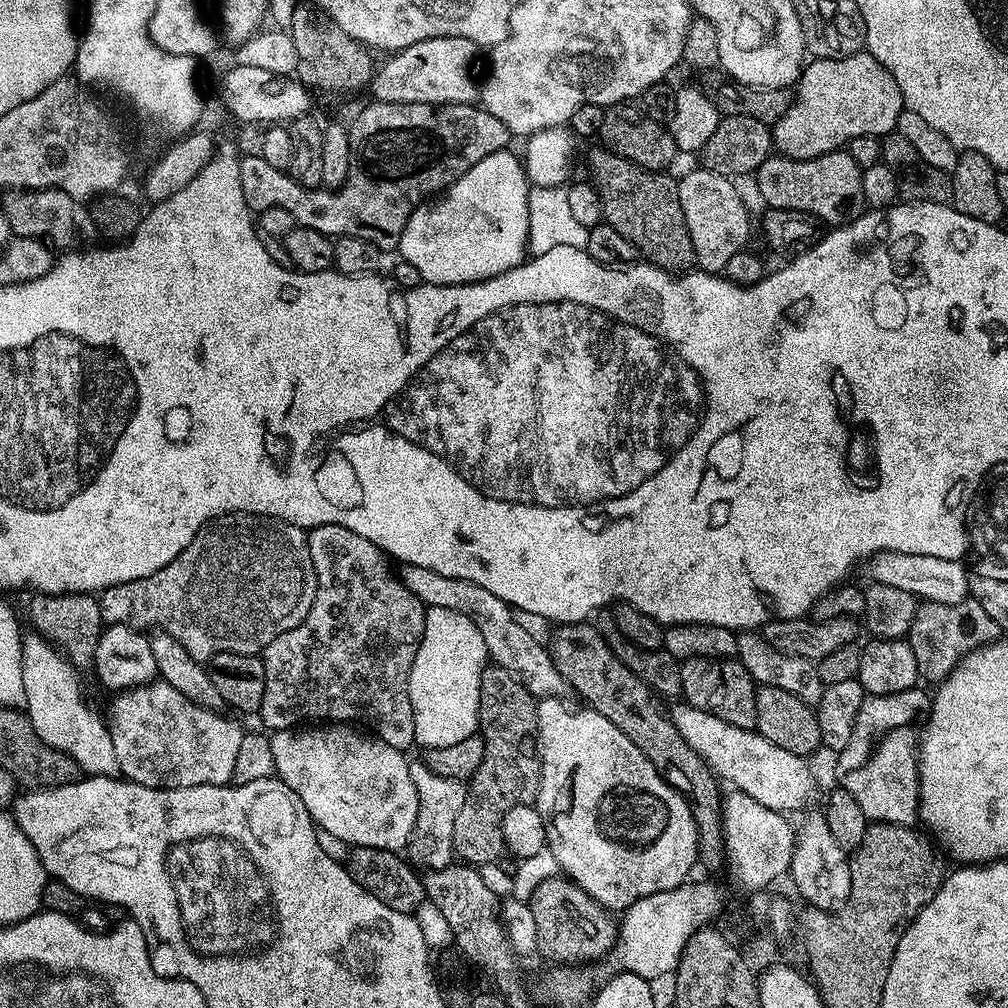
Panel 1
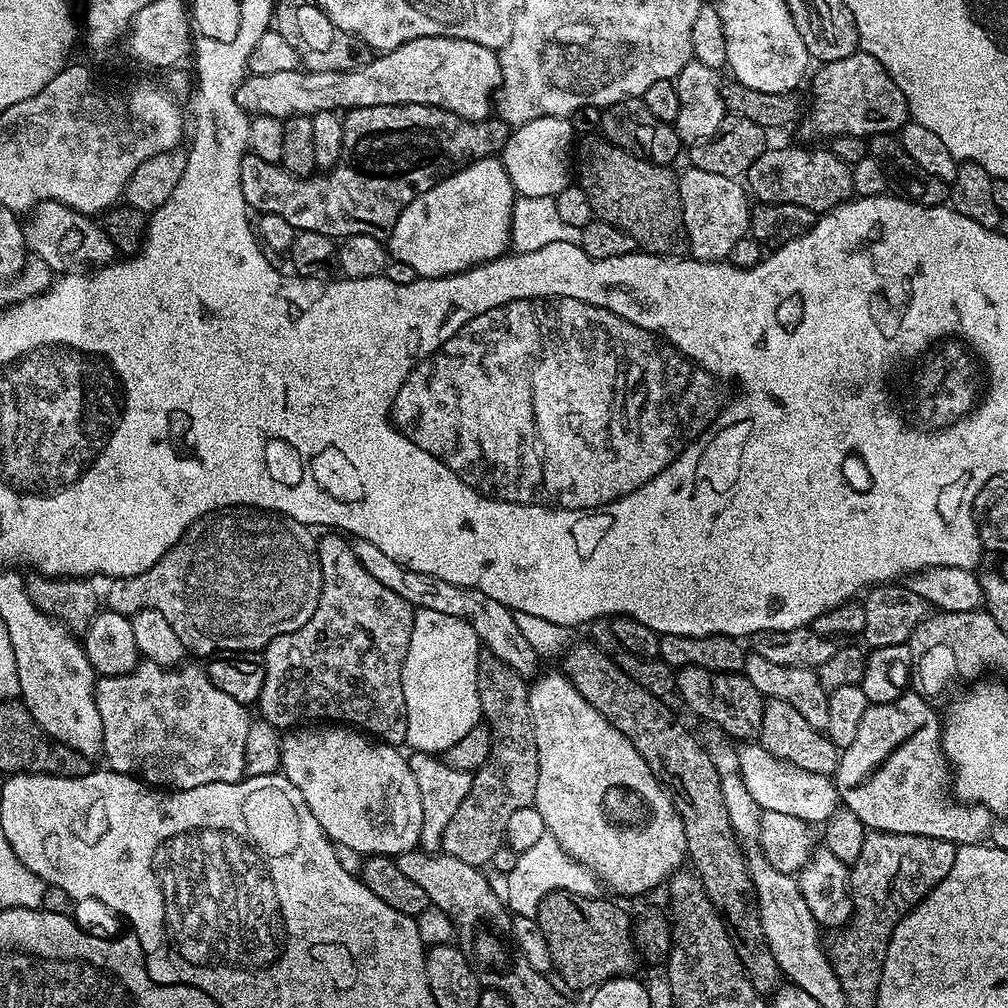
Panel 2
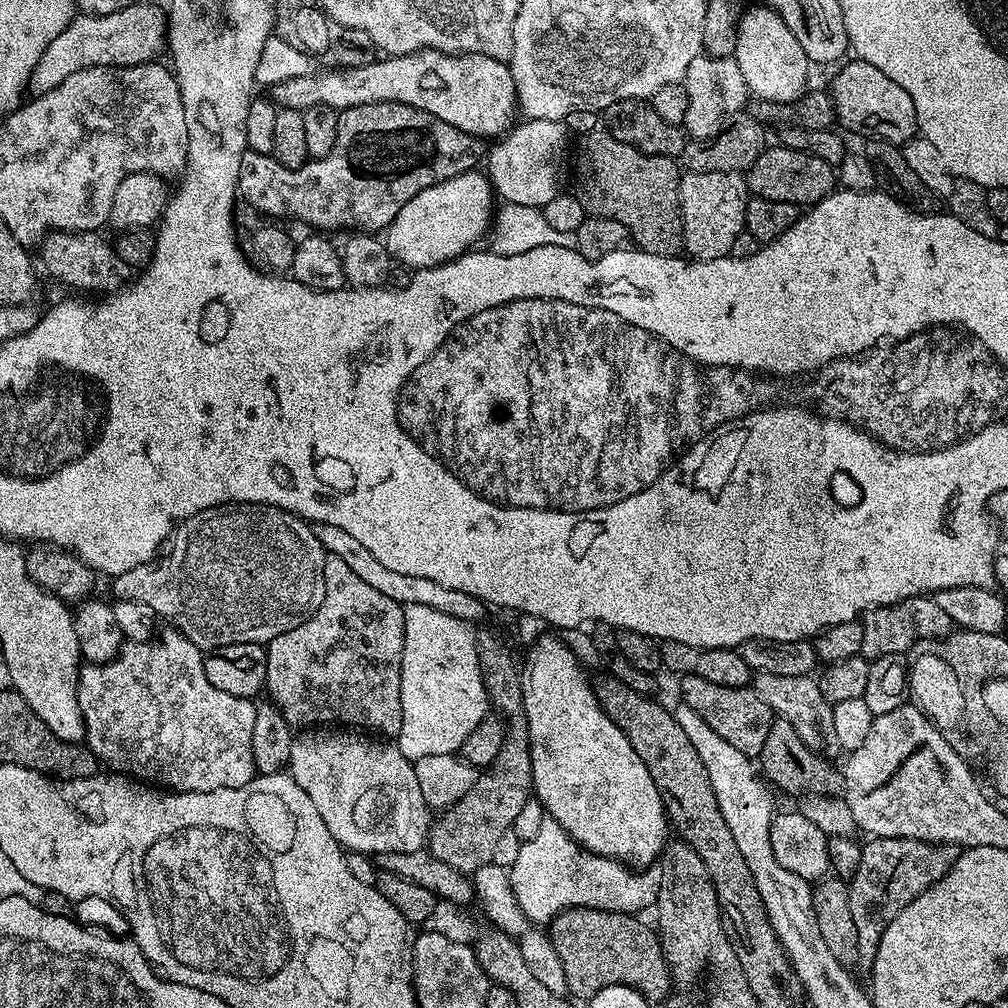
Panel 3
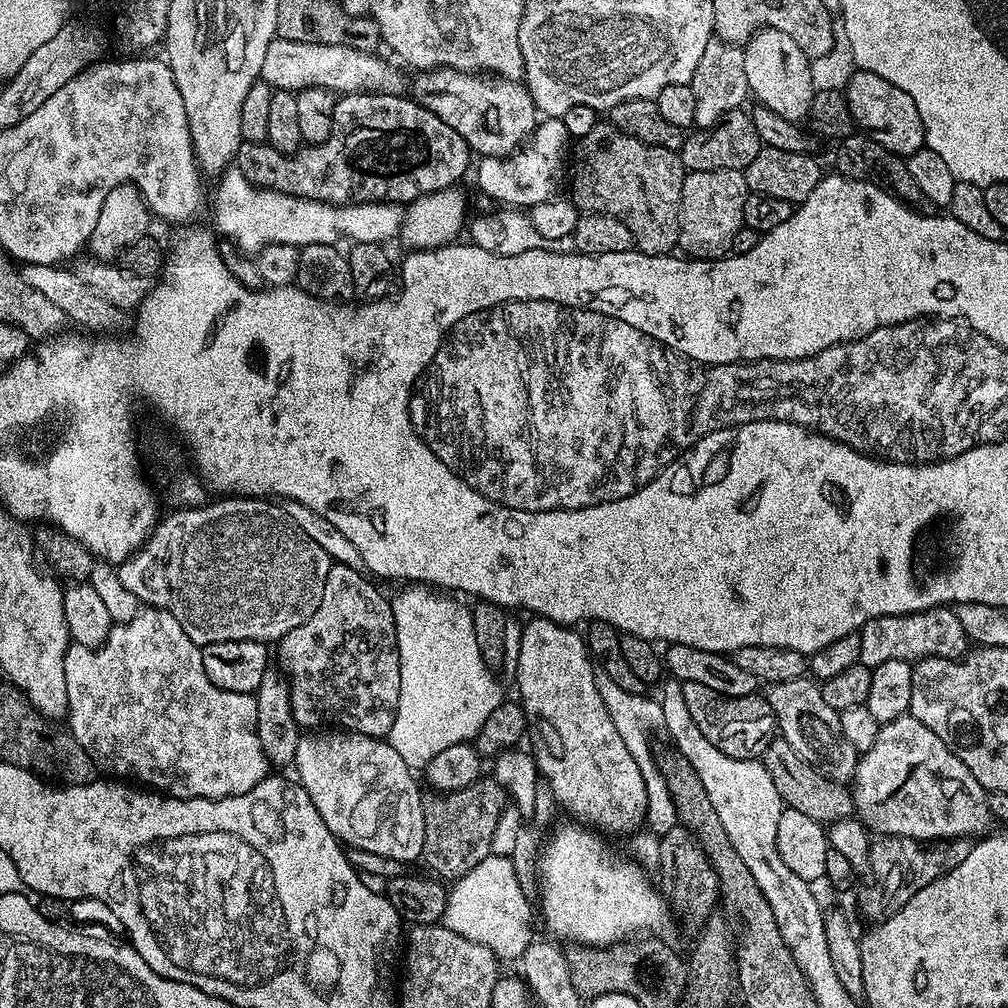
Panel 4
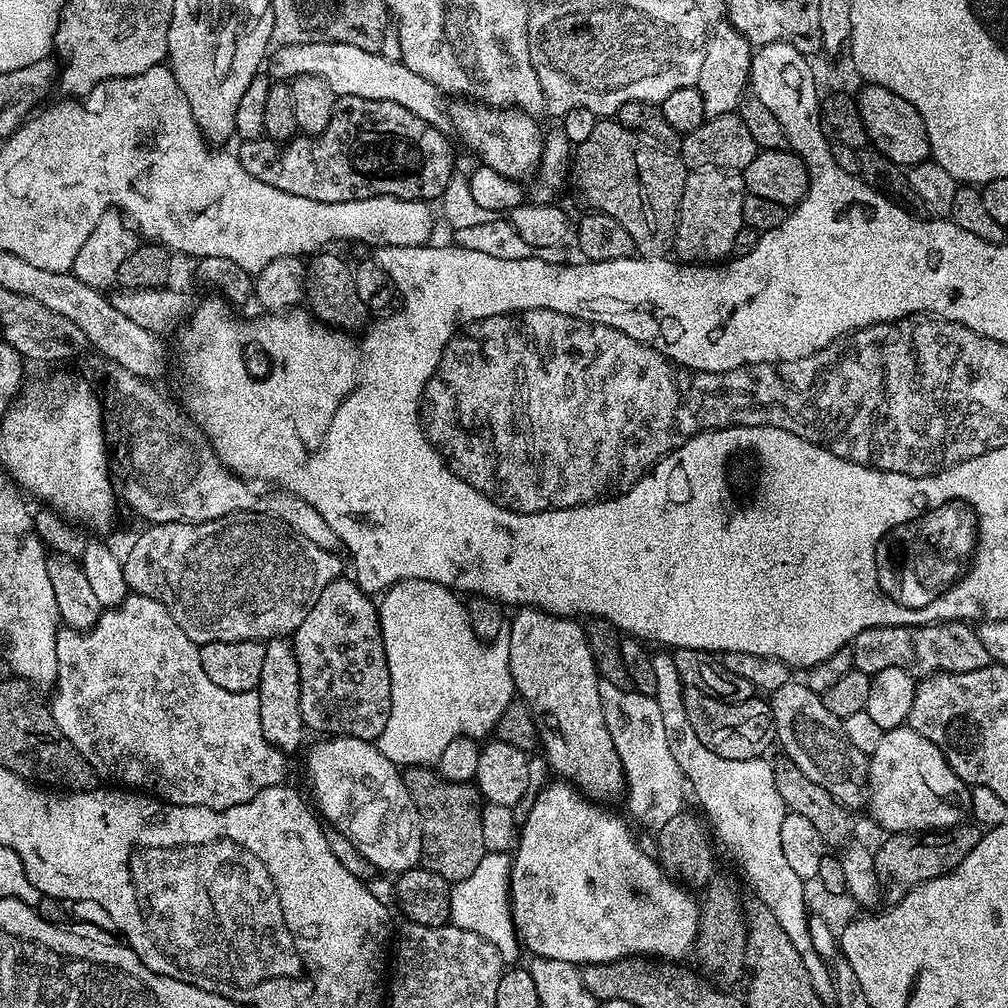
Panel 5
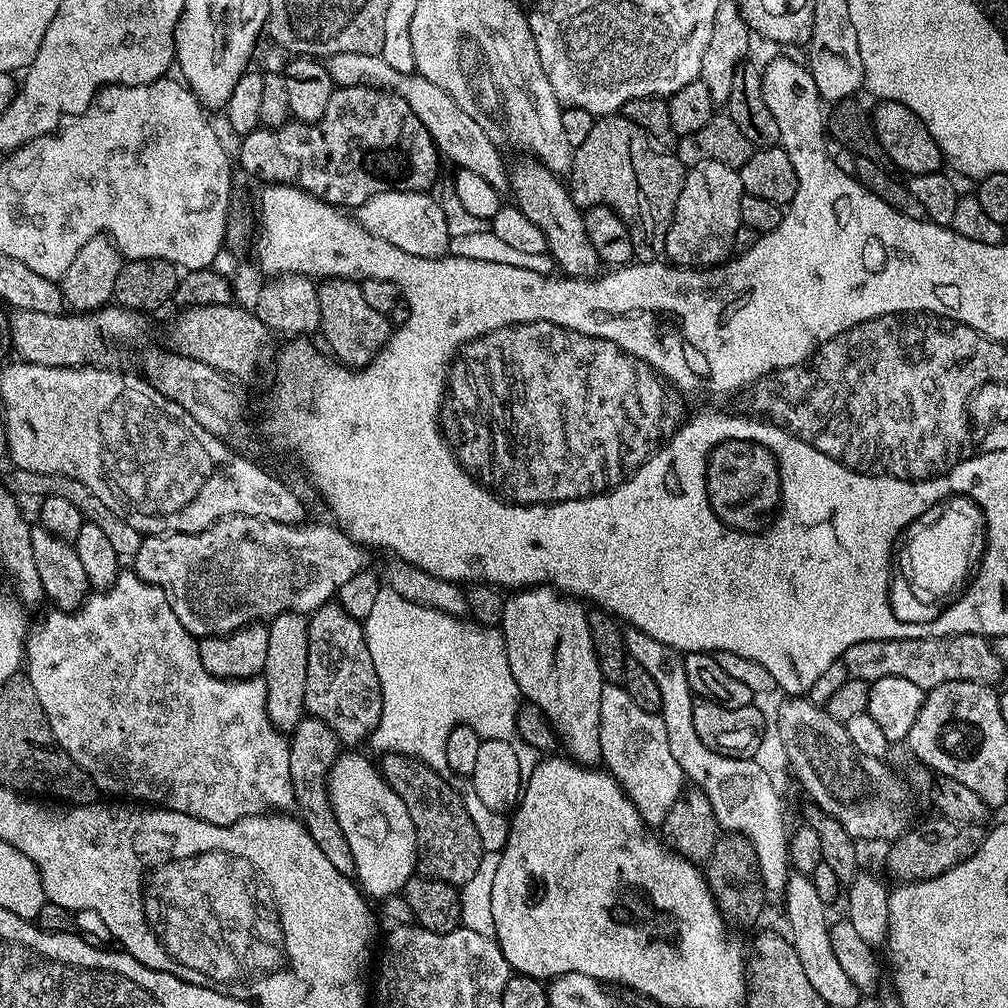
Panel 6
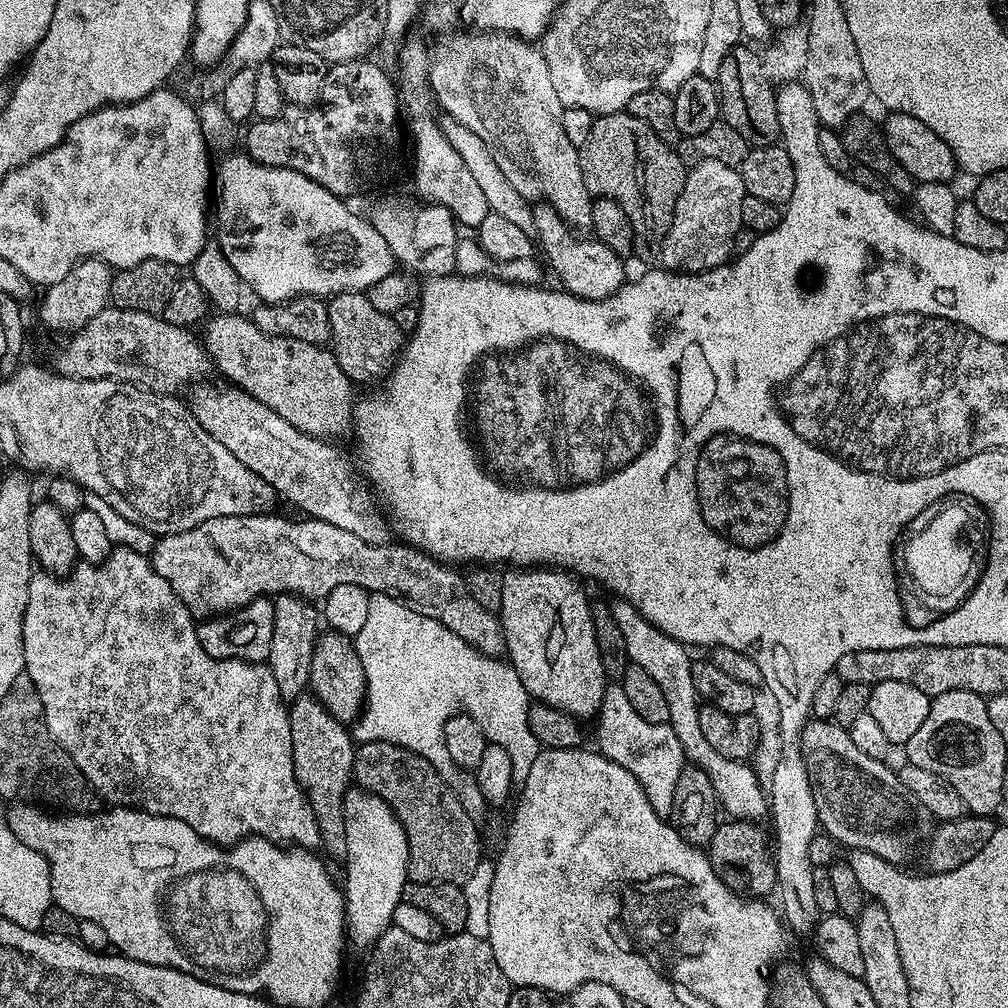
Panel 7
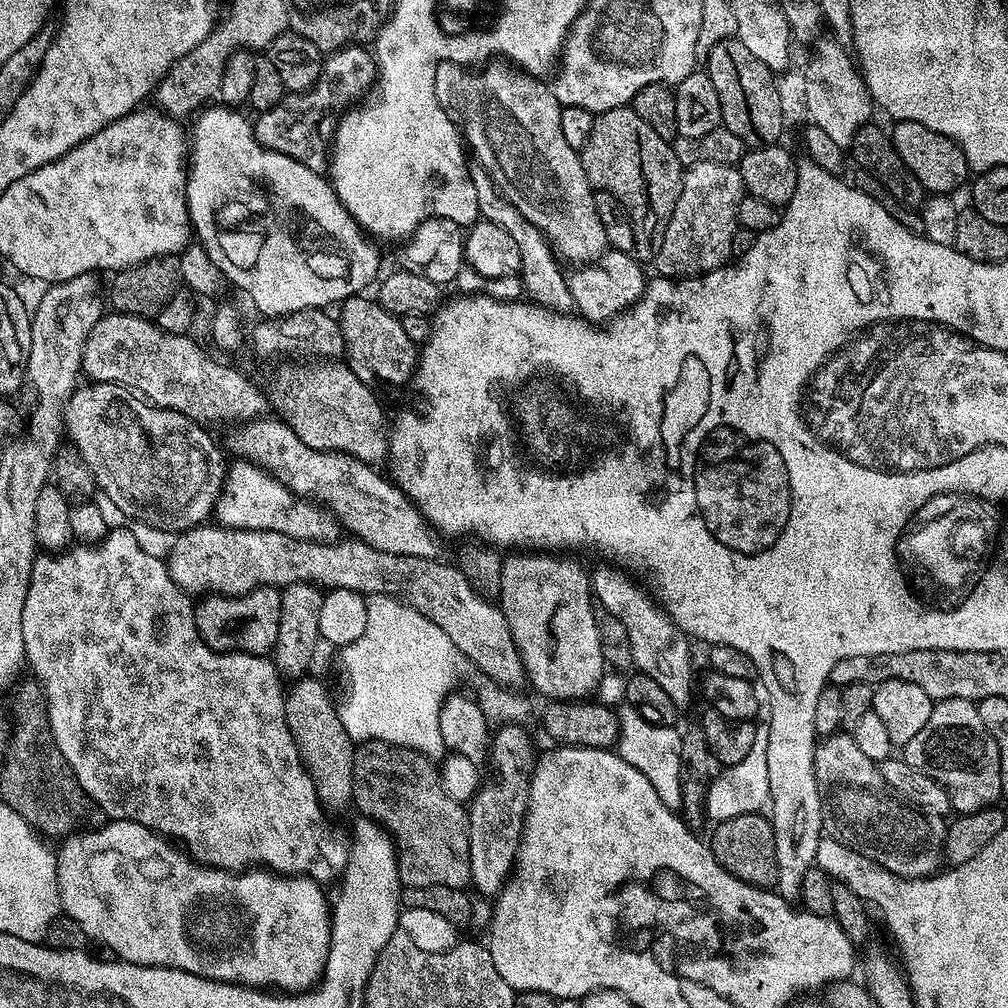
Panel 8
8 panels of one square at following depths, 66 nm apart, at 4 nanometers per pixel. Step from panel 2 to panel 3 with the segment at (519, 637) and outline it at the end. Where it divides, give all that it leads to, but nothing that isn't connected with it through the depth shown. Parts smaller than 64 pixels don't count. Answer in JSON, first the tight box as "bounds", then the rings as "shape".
{"bounds":[314,524,486,622],"shape":[[[316,524],[314,531],[325,553],[342,558],[342,562],[346,562],[346,566],[350,566],[350,570],[354,570],[354,574],[362,578],[362,582],[374,586],[374,590],[386,594],[386,598],[394,598],[394,602],[402,606],[409,604],[430,606],[430,610],[442,610],[442,614],[450,614],[465,622],[483,618],[486,605],[483,600],[474,598],[474,594],[466,594],[462,590],[450,590],[450,586],[442,586],[434,582],[434,578],[422,578],[418,574],[397,574],[396,571],[382,566],[382,562],[378,562],[378,558],[374,558],[374,554],[370,554],[370,550],[362,546],[362,542],[357,542],[352,535],[346,534],[346,530],[341,530],[338,526]]]}

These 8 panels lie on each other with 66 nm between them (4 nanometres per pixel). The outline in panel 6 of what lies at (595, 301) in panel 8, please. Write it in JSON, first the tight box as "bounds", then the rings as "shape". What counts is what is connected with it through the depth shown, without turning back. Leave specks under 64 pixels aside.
{"bounds":[508,162,602,278],"shape":[[[539,162],[512,164],[508,173],[511,195],[516,195],[515,207],[520,208],[546,234],[548,252],[554,264],[565,276],[592,278],[597,275],[602,261],[594,254],[594,246],[586,238],[584,214],[572,200],[571,191],[559,184],[557,177]]]}

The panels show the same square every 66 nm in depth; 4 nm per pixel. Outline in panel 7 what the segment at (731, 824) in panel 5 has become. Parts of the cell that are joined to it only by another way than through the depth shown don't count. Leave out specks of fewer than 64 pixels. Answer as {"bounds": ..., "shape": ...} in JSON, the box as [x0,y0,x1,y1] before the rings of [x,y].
{"bounds":[611,599,770,822],"shape":[[[617,599],[615,603],[611,605],[614,622],[618,622],[618,627],[622,629],[622,638],[626,638],[628,659],[631,663],[642,666],[642,670],[646,670],[646,674],[650,674],[650,678],[658,682],[666,703],[670,706],[668,724],[684,747],[685,757],[708,775],[716,791],[719,807],[723,811],[725,808],[729,817],[753,822],[763,821],[763,816],[765,819],[770,812],[768,794],[762,780],[760,784],[755,770],[751,768],[751,763],[731,760],[718,754],[718,750],[714,750],[714,746],[710,746],[710,742],[706,742],[702,734],[702,701],[694,690],[693,657],[688,656],[689,649],[673,636],[666,635],[658,626],[654,626],[630,601]]]}

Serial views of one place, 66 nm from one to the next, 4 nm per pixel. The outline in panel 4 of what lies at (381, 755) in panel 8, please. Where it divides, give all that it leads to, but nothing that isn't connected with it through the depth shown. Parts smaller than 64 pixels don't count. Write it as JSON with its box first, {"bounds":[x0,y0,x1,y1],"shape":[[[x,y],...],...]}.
{"bounds":[422,778,506,882],"shape":[[[481,778],[475,784],[466,786],[457,792],[432,794],[424,800],[424,841],[422,842],[422,860],[428,863],[427,871],[435,874],[441,881],[455,882],[470,870],[481,867],[494,852],[494,825],[504,813],[506,807],[505,785],[492,778]]]}

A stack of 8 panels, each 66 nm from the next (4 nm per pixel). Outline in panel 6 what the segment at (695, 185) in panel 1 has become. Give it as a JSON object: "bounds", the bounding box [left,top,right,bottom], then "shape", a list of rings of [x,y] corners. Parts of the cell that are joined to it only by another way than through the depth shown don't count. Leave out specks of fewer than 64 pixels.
{"bounds":[664,160,744,268],"shape":[[[713,160],[691,165],[685,171],[684,185],[666,234],[664,256],[681,268],[723,265],[734,252],[734,238],[741,225],[738,206],[742,206],[744,194],[737,169]]]}

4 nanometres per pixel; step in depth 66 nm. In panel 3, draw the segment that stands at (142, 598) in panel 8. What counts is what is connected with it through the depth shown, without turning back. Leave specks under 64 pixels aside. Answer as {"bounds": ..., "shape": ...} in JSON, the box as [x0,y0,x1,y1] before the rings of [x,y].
{"bounds":[78,627,257,792],"shape":[[[165,627],[165,632],[161,634],[160,640],[149,638],[147,640],[137,640],[128,642],[121,647],[120,655],[109,664],[89,664],[85,663],[80,670],[78,678],[78,706],[82,710],[84,719],[84,740],[86,747],[96,755],[97,761],[104,764],[105,769],[116,774],[123,774],[129,778],[135,778],[140,782],[147,782],[152,786],[159,786],[164,790],[174,792],[209,792],[210,790],[222,790],[223,788],[237,788],[246,786],[253,776],[257,775],[254,766],[254,750],[250,750],[250,741],[254,735],[254,714],[256,704],[246,698],[238,698],[234,694],[226,694],[226,690],[218,690],[218,686],[210,686],[210,678],[206,678],[204,669],[205,653],[194,642],[190,642],[175,628]]]}

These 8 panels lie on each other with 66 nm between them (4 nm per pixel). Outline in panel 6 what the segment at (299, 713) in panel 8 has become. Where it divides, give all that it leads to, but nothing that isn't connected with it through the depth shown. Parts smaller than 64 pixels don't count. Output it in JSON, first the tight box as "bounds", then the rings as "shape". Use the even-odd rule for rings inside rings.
{"bounds":[288,715,356,876],"shape":[[[305,715],[292,733],[288,741],[290,750],[290,782],[294,790],[295,811],[307,828],[310,838],[318,845],[318,850],[326,854],[326,858],[338,870],[338,874],[352,876],[356,866],[350,854],[350,842],[346,842],[346,834],[342,834],[342,826],[338,826],[338,818],[334,818],[332,803],[328,797],[328,771],[333,768],[342,751],[342,741],[336,737],[334,730],[326,726],[318,718]],[[300,811],[300,812],[299,812]]]}

